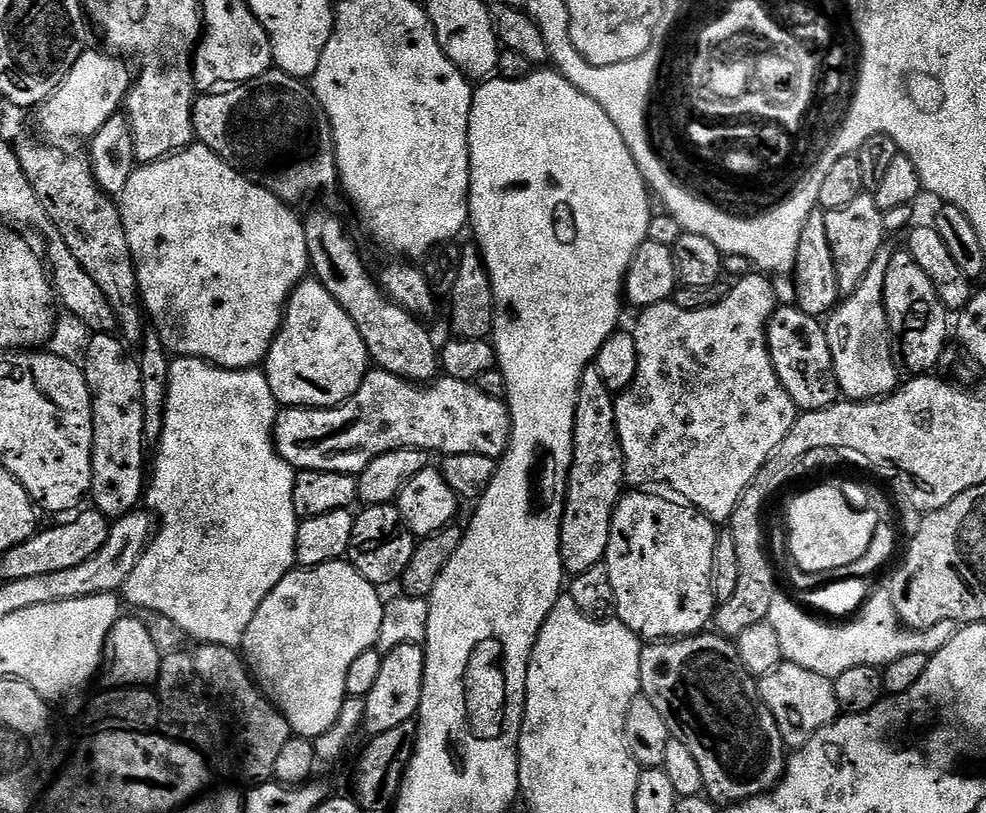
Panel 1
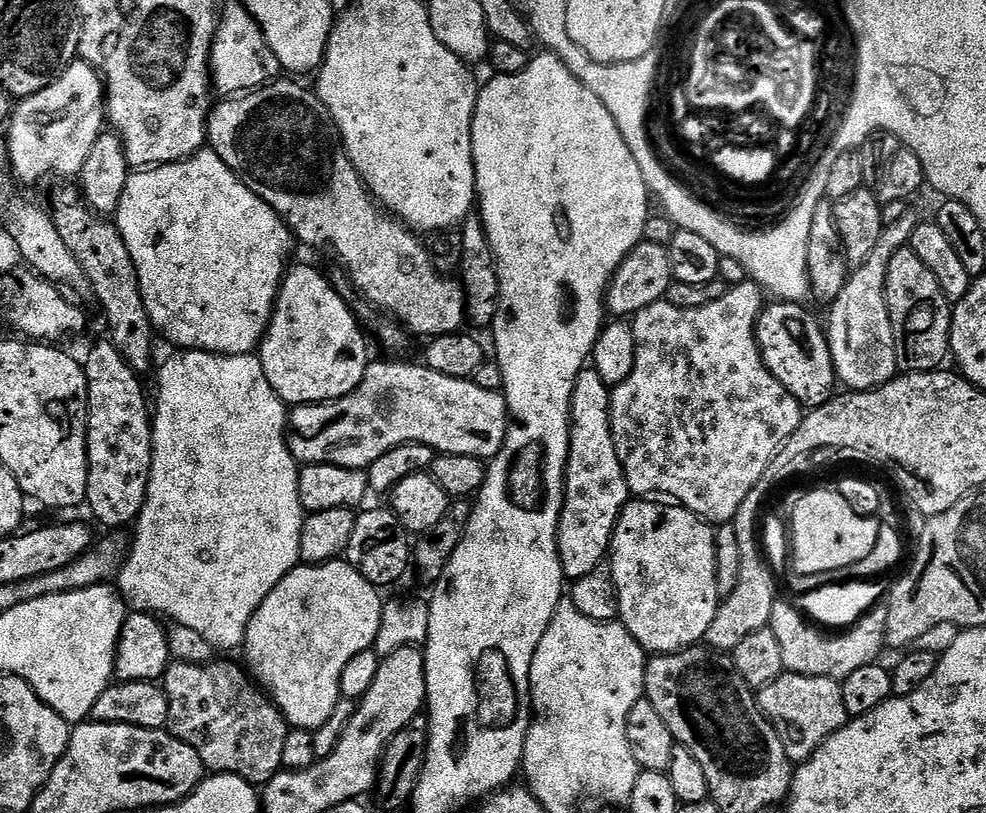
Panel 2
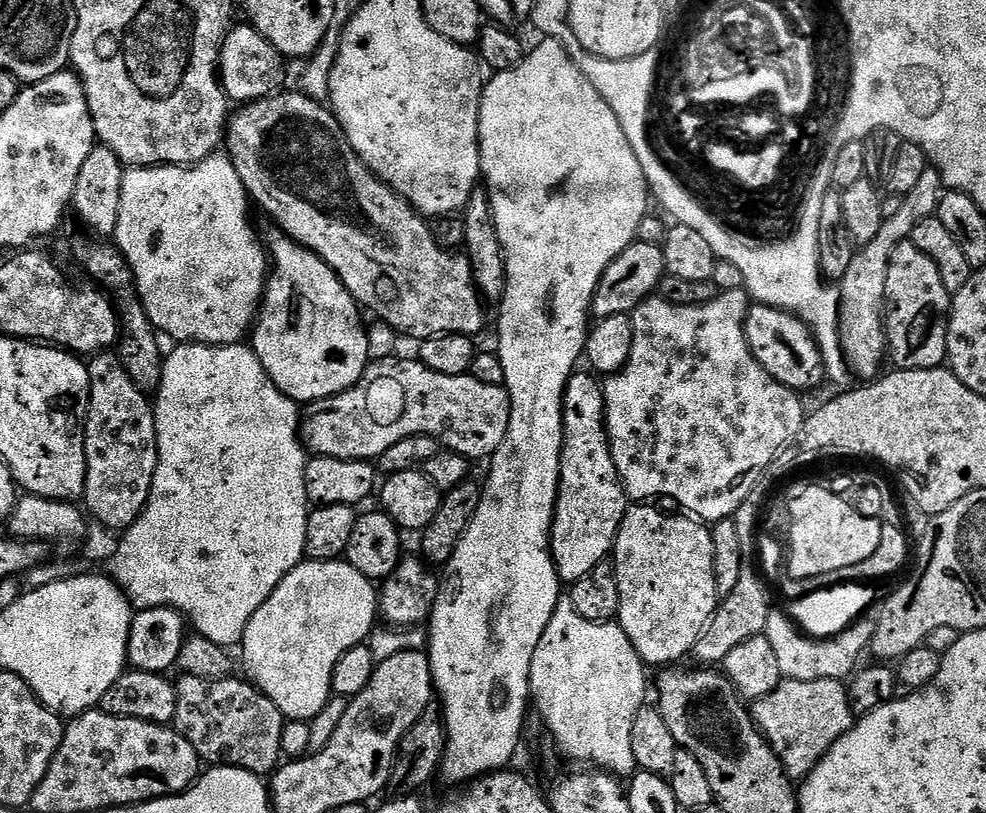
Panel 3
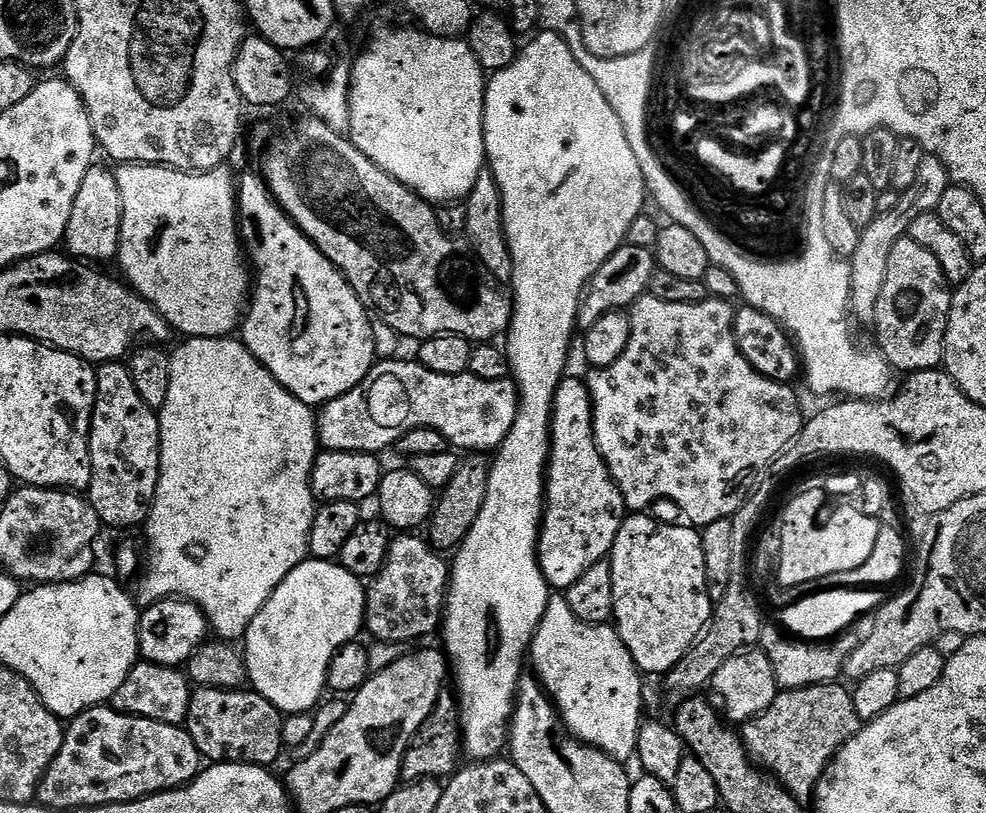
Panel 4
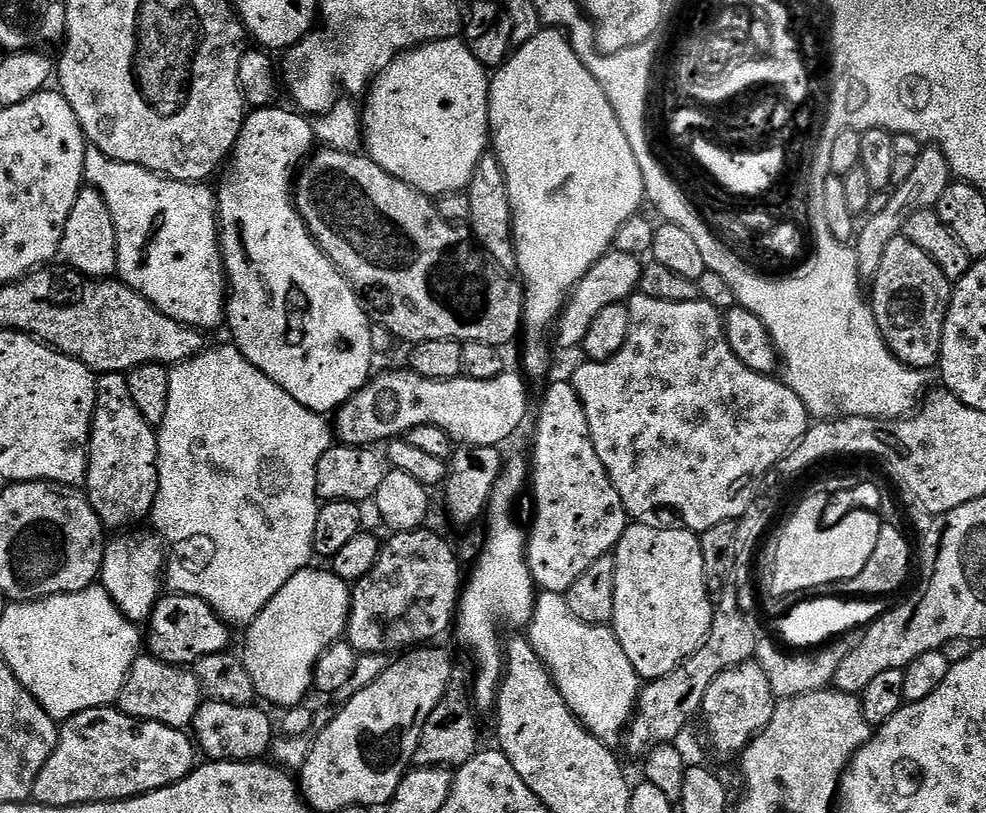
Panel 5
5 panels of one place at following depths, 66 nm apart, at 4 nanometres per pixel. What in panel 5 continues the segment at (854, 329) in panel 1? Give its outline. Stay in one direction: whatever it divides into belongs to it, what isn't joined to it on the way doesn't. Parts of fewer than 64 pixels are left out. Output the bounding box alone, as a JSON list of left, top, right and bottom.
[854,146,953,277]

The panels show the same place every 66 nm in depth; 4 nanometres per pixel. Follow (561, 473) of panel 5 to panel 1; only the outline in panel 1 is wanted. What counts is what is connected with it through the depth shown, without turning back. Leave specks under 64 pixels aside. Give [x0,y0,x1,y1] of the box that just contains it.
[560,366,625,574]

